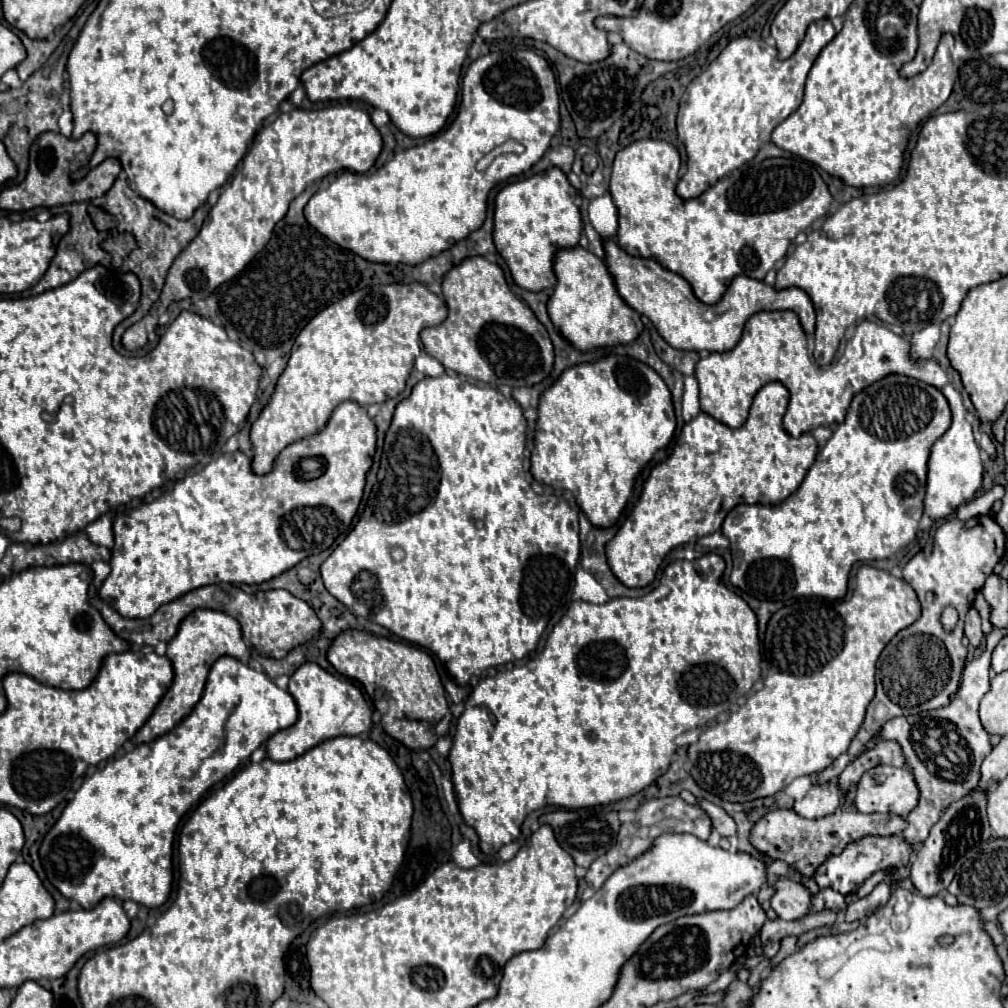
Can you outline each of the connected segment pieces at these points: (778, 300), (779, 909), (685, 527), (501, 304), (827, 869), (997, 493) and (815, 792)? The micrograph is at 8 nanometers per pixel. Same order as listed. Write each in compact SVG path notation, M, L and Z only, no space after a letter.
M603 240L603 248L605 248L605 264L609 268L609 274L613 276L619 296L639 314L647 316L657 328L657 332L673 348L695 350L695 352L701 350L727 352L739 342L747 318L761 311L793 310L799 316L803 330L807 334L815 332L815 308L809 296L801 288L775 290L765 282L751 280L747 276L735 276L735 280L729 284L727 292L717 304L703 304L701 300L695 298L685 278L665 270L659 262L651 258L631 256L625 250L621 250L615 240Z
M775 876L773 884L775 894L771 896L771 908L783 920L797 920L805 916L811 908L809 892L789 876Z
M769 382L757 392L749 418L743 426L729 428L705 412L683 426L669 458L651 468L639 500L631 508L623 526L605 546L607 564L621 584L629 588L647 586L655 578L655 572L669 550L721 530L723 518L737 504L779 504L787 496L791 496L795 488L799 488L801 480L805 478L809 466L817 456L817 442L811 432L799 438L793 438L785 432L781 420L787 404L787 388L781 382Z
M483 256L465 258L443 276L441 290L449 316L439 326L421 332L421 342L429 356L457 374L491 386L533 386L549 376L553 366L549 334L531 308L511 294L497 264Z
M867 836L855 844L847 844L847 848L839 854L839 856L831 856L823 866L819 866L817 874L813 876L813 880L817 882L819 888L835 888L837 892L841 894L849 894L853 892L867 876L875 874L877 870L883 870L883 868L889 868L889 866L905 866L911 858L911 852L913 852L913 846L907 844L901 836L889 836L889 838L883 838L883 836Z
M995 485L991 490L983 493L981 496L974 498L970 502L961 504L955 514L959 520L969 520L973 516L987 515L993 506L993 502L1001 500L1005 494L1005 487L1002 485Z
M837 782L813 784L803 800L797 800L793 810L803 818L819 818L835 812L839 808L839 786Z

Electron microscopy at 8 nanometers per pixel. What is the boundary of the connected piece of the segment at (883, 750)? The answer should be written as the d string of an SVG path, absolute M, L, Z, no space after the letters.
M879 742L875 744L871 750L859 754L859 776L863 776L863 772L871 770L873 766L879 764L889 764L889 766L903 766L903 754L899 744L895 742Z

